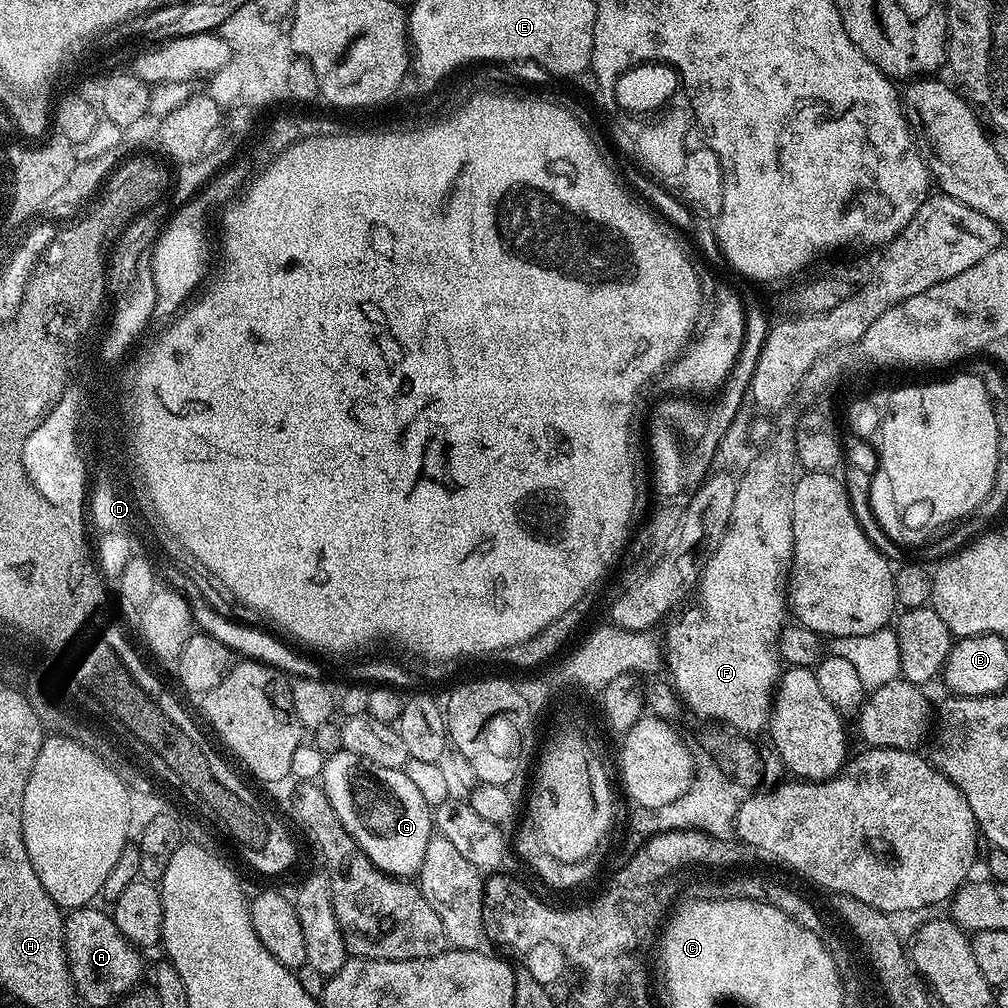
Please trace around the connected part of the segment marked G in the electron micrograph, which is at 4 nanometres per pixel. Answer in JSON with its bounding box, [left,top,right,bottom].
[322,750,434,878]

